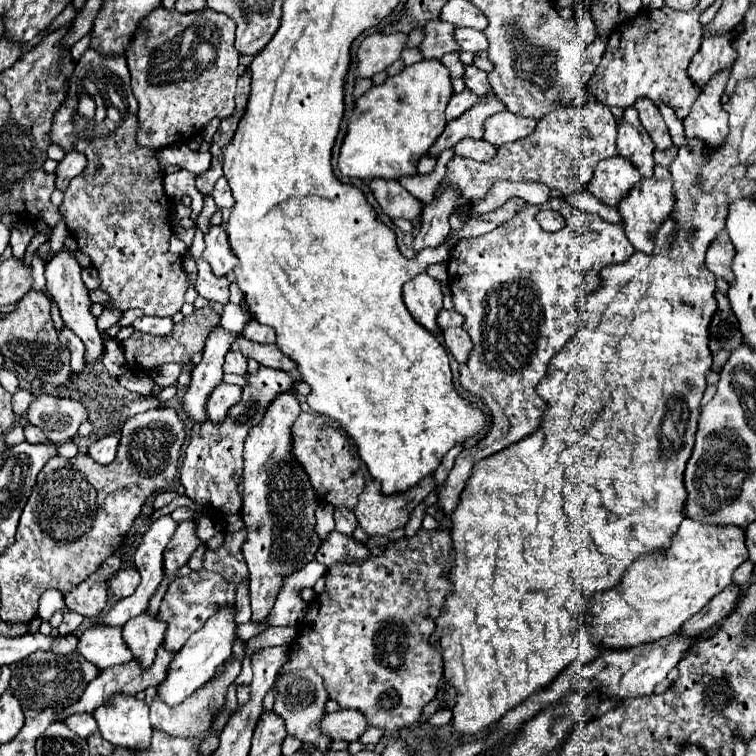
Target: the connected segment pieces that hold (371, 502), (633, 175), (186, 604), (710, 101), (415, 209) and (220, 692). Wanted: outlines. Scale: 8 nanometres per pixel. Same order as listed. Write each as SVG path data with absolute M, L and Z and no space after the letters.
M425 476L421 482L415 484L415 488L409 488L405 492L399 492L399 494L383 494L381 492L381 484L377 480L371 480L367 482L365 490L361 492L359 496L359 502L355 506L355 516L357 516L357 522L365 528L365 532L369 536L383 536L383 534L389 534L391 530L395 528L401 528L407 524L409 520L409 514L411 510L421 504L429 492L435 490L435 478L433 476Z
M613 156L597 164L595 174L589 182L589 192L599 198L607 206L617 206L619 198L639 182L639 172L627 158L623 156Z
M199 570L191 572L189 576L175 578L169 584L159 608L159 618L169 624L163 646L167 646L167 650L173 652L179 650L185 642L185 636L191 636L195 630L199 630L199 626L203 626L203 622L207 622L207 618L211 618L211 614L215 614L215 610L219 610L219 606L227 602L235 602L235 584L225 580L217 572Z
M729 68L715 74L711 82L703 88L691 114L683 120L687 138L703 138L707 146L715 148L727 136L727 112L721 108L721 96L725 90L725 82L729 78Z
M375 178L369 182L369 188L389 218L407 218L413 222L421 216L423 202L413 198L397 180Z
M229 658L227 662L225 662L225 666L223 666L223 674L219 674L219 676L215 676L213 680L209 680L207 684L203 684L199 690L195 690L185 702L181 702L179 706L167 706L159 696L155 696L153 698L153 702L151 702L151 724L155 726L155 728L161 728L161 730L165 730L167 734L171 734L171 736L197 736L197 734L203 734L203 730L207 730L209 728L209 722L211 722L211 714L209 714L209 706L213 706L213 708L219 708L223 702L225 702L225 692L227 692L227 688L229 688L229 684L233 684L235 682L235 678L239 676L239 672L241 672L242 668L241 658Z

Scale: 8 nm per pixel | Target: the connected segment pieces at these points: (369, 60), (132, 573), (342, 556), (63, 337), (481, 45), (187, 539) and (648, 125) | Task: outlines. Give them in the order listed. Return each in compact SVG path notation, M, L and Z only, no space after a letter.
M369 34L359 46L359 76L371 78L399 60L407 44L407 34Z
M121 568L117 570L117 574L113 574L107 580L107 588L117 596L117 598L127 598L135 592L137 584L139 584L139 572L133 568Z
M333 530L321 544L317 552L317 560L325 564L327 568L337 564L337 562L353 562L353 560L363 560L369 558L369 550L365 544L357 542L353 536L341 534Z
M67 326L61 330L59 340L69 348L71 352L71 370L73 374L81 374L85 370L85 346L81 344L81 338L77 338Z
M455 28L455 42L461 46L461 50L465 52L483 52L487 50L487 38L483 32L475 30L475 28Z
M193 520L181 522L171 538L171 542L165 548L163 554L163 570L165 578L173 580L177 570L189 562L191 554L195 552L195 546L199 546L199 538L195 536L195 524Z
M639 98L635 104L633 104L639 112L639 120L643 124L643 128L649 132L651 140L655 142L655 146L659 150L667 150L673 142L671 142L671 136L669 136L669 130L657 110L657 106L649 100L649 98Z

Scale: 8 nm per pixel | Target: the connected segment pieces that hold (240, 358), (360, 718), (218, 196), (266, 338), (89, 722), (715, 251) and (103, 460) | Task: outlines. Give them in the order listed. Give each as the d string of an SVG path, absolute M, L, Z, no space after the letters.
M227 352L227 358L225 358L225 364L223 364L223 372L229 372L229 374L245 374L247 372L247 360L243 354L239 352Z
M339 710L335 714L325 714L321 722L321 730L331 738L331 740L359 740L361 734L367 730L367 718L359 710Z
M219 178L219 180L217 180L211 196L213 196L213 200L215 200L215 204L217 204L219 208L231 208L231 206L233 206L231 190L229 190L229 184L227 184L225 178Z
M249 320L245 330L243 330L243 336L253 340L253 342L259 342L259 344L269 344L269 342L275 342L275 330L269 328L269 326L263 326L255 320Z
M73 714L71 718L65 720L65 724L69 726L69 730L79 734L81 738L87 738L89 734L93 734L97 730L97 722L95 722L93 714Z
M727 232L717 234L717 238L711 242L705 258L705 266L715 274L721 276L723 280L731 282L731 254L735 254L731 240Z
M103 436L99 440L95 440L91 446L89 446L89 456L99 462L99 464L109 464L113 462L115 458L115 452L117 452L117 444L119 444L119 436Z

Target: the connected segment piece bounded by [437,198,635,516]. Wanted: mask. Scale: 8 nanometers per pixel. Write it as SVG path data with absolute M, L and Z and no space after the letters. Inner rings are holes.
M549 198L549 200L547 200L545 204L541 204L541 206L531 206L531 204L527 204L527 206L525 206L523 210L519 210L509 222L497 226L493 232L483 234L483 236L479 236L479 238L463 238L463 240L459 240L459 242L453 246L451 258L449 258L449 262L447 262L447 270L449 270L449 288L451 288L451 296L453 296L453 302L455 302L455 310L459 310L459 314L465 318L463 330L469 334L469 338L471 338L471 342L473 342L473 350L471 350L469 360L467 360L465 364L461 364L461 368L459 368L459 374L461 374L461 376L459 376L459 384L461 384L461 388L463 388L465 392L469 392L471 396L475 396L475 398L479 398L479 400L485 402L485 406L487 406L489 412L491 412L491 428L489 428L489 432L485 434L485 438L477 442L477 446L465 448L465 450L457 456L455 466L451 468L449 476L447 476L445 482L437 488L437 498L439 498L439 500L437 500L437 506L443 510L445 516L451 516L451 512L455 510L455 506L457 506L457 502L459 502L459 496L461 496L461 492L463 492L463 488L465 488L467 478L471 476L471 468L473 468L475 462L479 462L479 460L483 460L483 458L487 458L487 456L491 456L491 454L495 454L495 452L499 452L499 450L511 446L511 444L515 444L515 442L519 442L521 438L533 434L533 430L537 430L537 428L541 426L541 416L543 416L543 412L545 412L545 402L535 394L535 386L539 384L541 378L547 376L547 362L567 344L567 340L575 334L575 330L579 330L577 300L579 300L583 294L593 292L595 286L599 286L599 270L601 270L601 268L605 268L605 266L609 266L609 264L623 262L623 260L627 260L633 252L635 252L635 248L633 248L631 242L627 240L625 228L623 228L621 222L619 222L619 224L613 224L613 222L603 220L603 218L597 216L597 214L587 214L587 212L583 212L583 210L579 210L579 208L575 208L575 206L571 206L565 198ZM539 210L555 210L555 212L559 212L559 214L565 218L565 228L559 230L559 232L553 232L553 234L551 234L551 232L545 232L545 230L537 224L537 220L535 220L535 214L537 214Z

